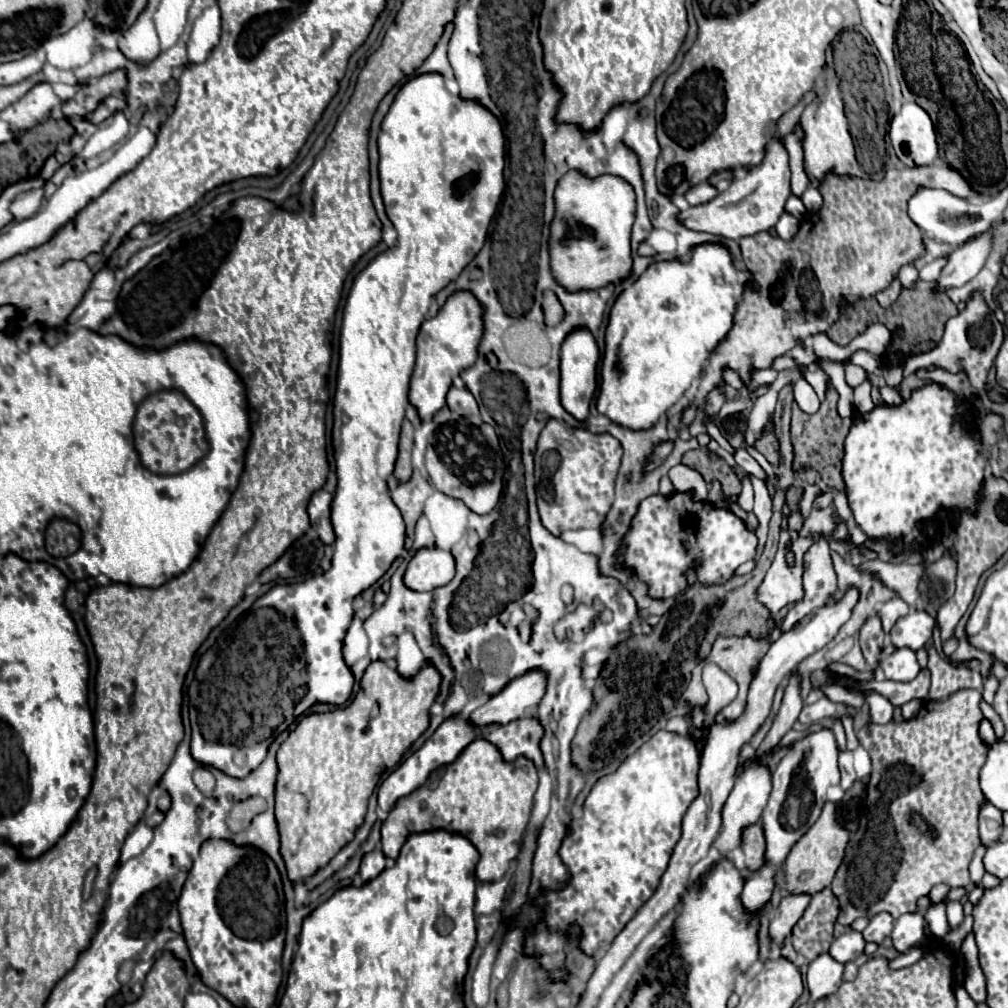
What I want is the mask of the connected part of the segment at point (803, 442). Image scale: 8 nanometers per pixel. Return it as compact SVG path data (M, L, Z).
M829 387L829 391L833 391L833 395L827 395L827 399L821 403L821 409L815 415L803 413L797 407L797 403L793 403L793 417L791 417L791 441L795 447L793 467L795 467L795 471L817 467L817 471L821 473L827 487L843 489L843 479L841 479L839 469L841 469L841 457L843 457L843 441L851 427L851 417L841 419L841 423L839 423L839 415L835 409L839 397L833 387Z

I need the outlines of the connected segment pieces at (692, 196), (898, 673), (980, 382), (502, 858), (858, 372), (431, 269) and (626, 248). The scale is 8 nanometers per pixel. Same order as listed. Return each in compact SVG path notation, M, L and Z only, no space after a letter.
M705 181L703 185L695 185L695 189L689 189L685 193L685 199L689 201L689 205L703 205L703 203L715 199L717 195L719 195L719 191L715 189L715 185Z
M897 649L893 655L883 657L879 667L891 681L913 681L921 671L915 651L911 649Z
M973 291L971 299L965 303L965 309L959 311L955 317L951 317L945 325L945 335L939 341L939 345L927 353L919 353L919 355L911 355L905 359L903 363L903 377L909 377L911 373L915 373L919 367L943 367L951 373L957 373L961 369L965 369L969 381L973 387L983 389L985 381L987 381L987 373L997 357L999 345L1003 343L1003 325L997 321L995 311L985 303L985 297L981 291Z
M483 739L473 741L451 765L447 765L443 769L443 777L437 785L437 789L433 791L423 791L417 789L415 793L401 797L397 801L397 805L393 807L393 811L389 813L389 817L383 821L381 827L381 843L383 843L383 853L389 859L397 859L401 847L405 845L407 837L413 833L425 833L425 831L435 831L435 829L443 829L449 833L459 833L463 837L467 837L475 849L479 851L479 863L477 863L477 871L475 877L481 883L495 883L501 881L509 869L509 863L519 855L529 819L531 819L531 811L535 807L535 791L537 791L537 769L535 765L531 765L531 761L527 759L519 759L513 761L511 765L507 765L501 757L499 751Z
M845 361L843 365L845 365L845 381L847 381L847 385L859 385L859 377L865 377L865 371L861 367L855 369L855 365L849 363L849 361Z
M439 73L417 75L399 89L391 109L381 123L379 155L381 195L387 217L397 231L397 244L391 248L391 255L377 255L357 275L343 309L343 343L339 345L331 443L337 467L337 491L331 503L331 521L337 535L337 541L333 543L335 555L329 571L313 575L301 583L277 585L257 599L251 607L252 610L273 607L285 615L287 612L287 617L291 619L294 611L294 623L297 623L297 629L303 637L309 673L307 695L303 701L299 701L299 711L295 709L295 717L303 715L315 703L343 705L353 693L355 677L347 667L341 651L345 633L355 615L353 599L377 583L387 573L391 563L403 553L405 523L399 509L391 501L387 477L395 467L401 421L409 405L407 385L415 365L415 337L425 321L433 295L455 281L481 251L489 223L505 189L505 141L499 121L479 103L455 99L451 93L447 93Z
M571 171L557 185L555 205L557 205L555 221L551 223L551 271L555 273L555 279L565 289L571 289L571 291L575 291L575 289L597 289L599 285L609 285L609 283L615 283L617 279L629 277L629 273L631 273L631 245L629 245L629 239L631 239L631 225L635 221L635 193L633 193L631 185L627 185L627 181L623 181L619 177L611 177L611 175L603 175L603 177L597 177L597 179L585 179L579 173Z

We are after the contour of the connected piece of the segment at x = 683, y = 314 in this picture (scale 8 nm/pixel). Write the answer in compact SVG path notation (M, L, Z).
M701 243L691 251L689 261L669 259L651 263L645 273L615 299L605 331L605 355L601 361L601 387L597 411L629 429L649 429L679 397L699 379L703 363L725 341L733 327L739 299L751 281L749 271L733 265L731 253L723 243Z

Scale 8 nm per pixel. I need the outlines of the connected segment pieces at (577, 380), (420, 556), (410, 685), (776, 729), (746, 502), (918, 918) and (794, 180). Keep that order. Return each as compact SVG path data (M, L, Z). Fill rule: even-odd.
M575 329L561 345L561 405L577 421L585 423L589 417L589 405L597 387L597 361L599 349L587 329Z
M437 547L419 549L407 565L405 585L413 591L433 591L455 577L455 559L451 551Z
M373 661L361 679L359 693L347 709L303 717L295 731L279 747L275 819L279 827L281 857L285 861L287 877L291 883L317 873L343 849L343 845L347 845L355 837L355 831L363 825L367 801L381 775L393 769L401 761L403 753L411 747L411 743L429 727L429 707L439 693L439 683L441 677L431 665L425 665L415 681L403 681L387 663ZM375 705L379 713L371 715L375 711Z
M791 677L791 679L789 679L789 685L787 685L787 689L785 689L785 697L783 697L781 711L779 711L779 715L775 717L773 729L769 731L767 739L763 741L759 753L761 753L761 751L767 751L767 749L771 749L771 747L775 747L775 745L779 743L779 739L781 739L781 737L793 727L793 723L797 721L801 707L803 707L803 701L801 701L801 697L799 697L797 679Z
M743 479L743 491L741 495L737 497L737 503L745 509L745 511L751 511L753 509L753 485L751 485L751 479Z
M915 911L895 919L891 939L893 939L893 947L901 953L919 945L923 941L923 915Z
M797 157L797 163L793 163L791 167L791 193L799 197L807 189L807 185L809 181L807 181L807 175L803 173L803 159Z

